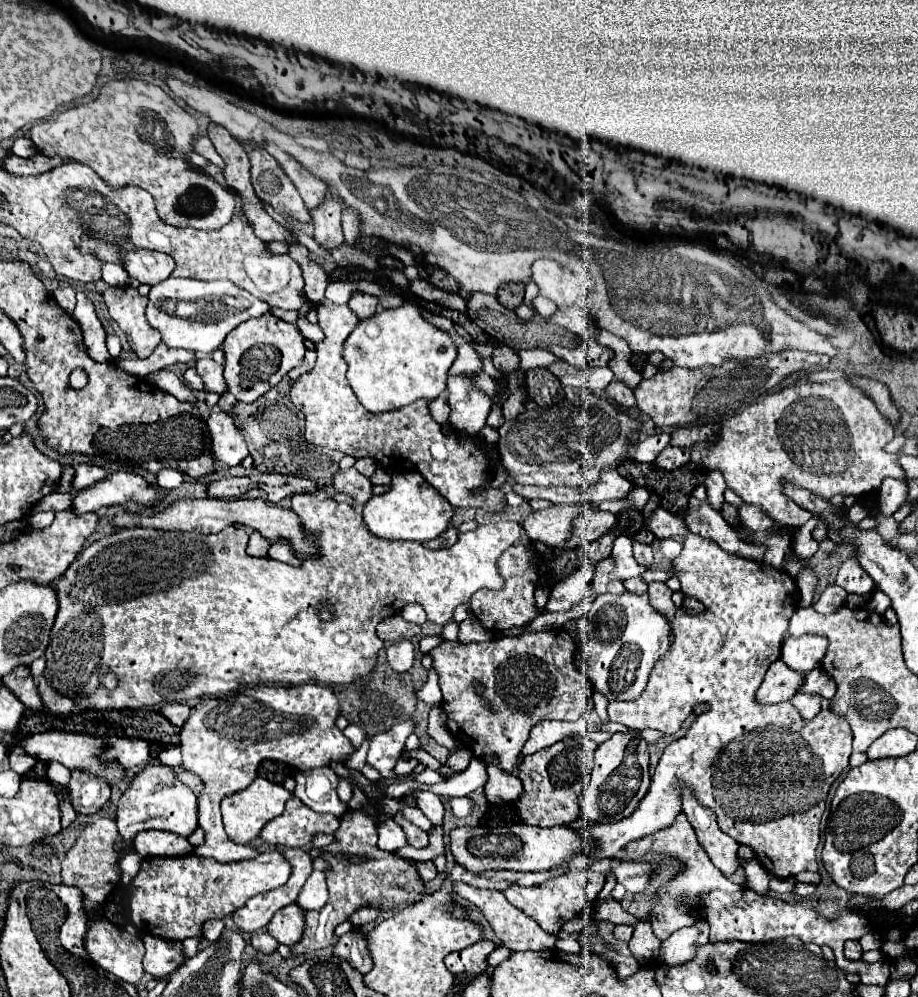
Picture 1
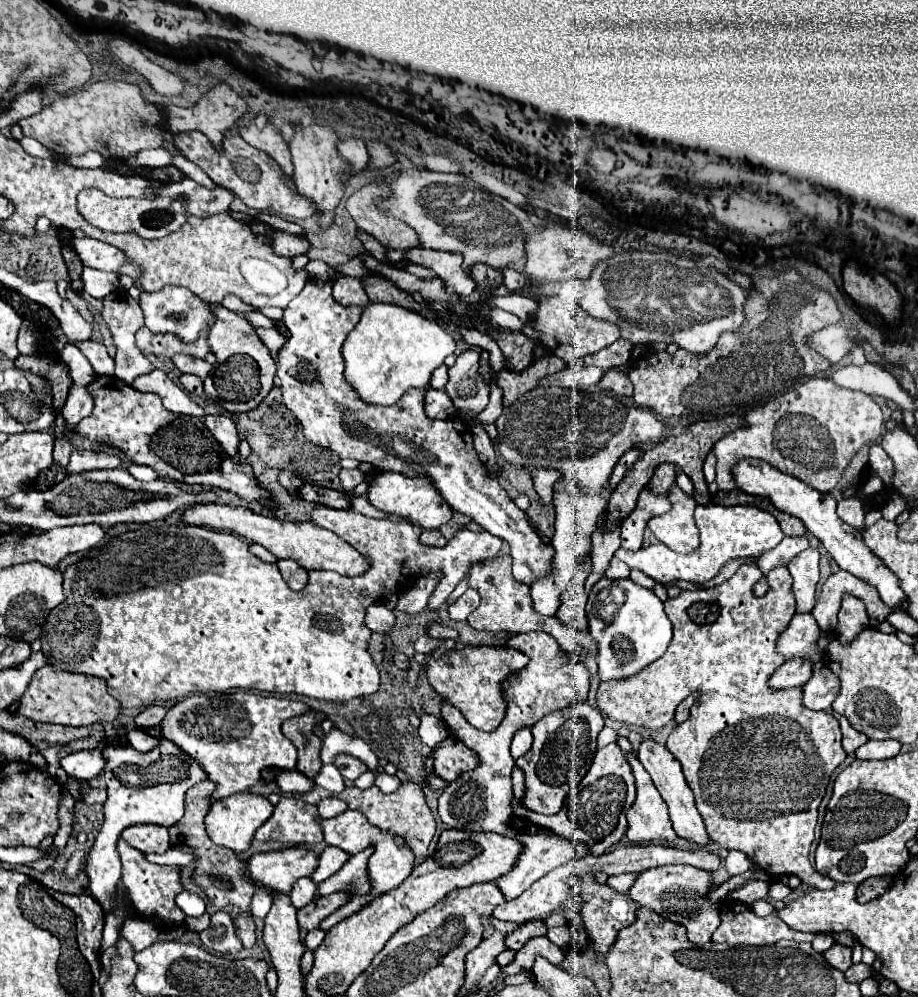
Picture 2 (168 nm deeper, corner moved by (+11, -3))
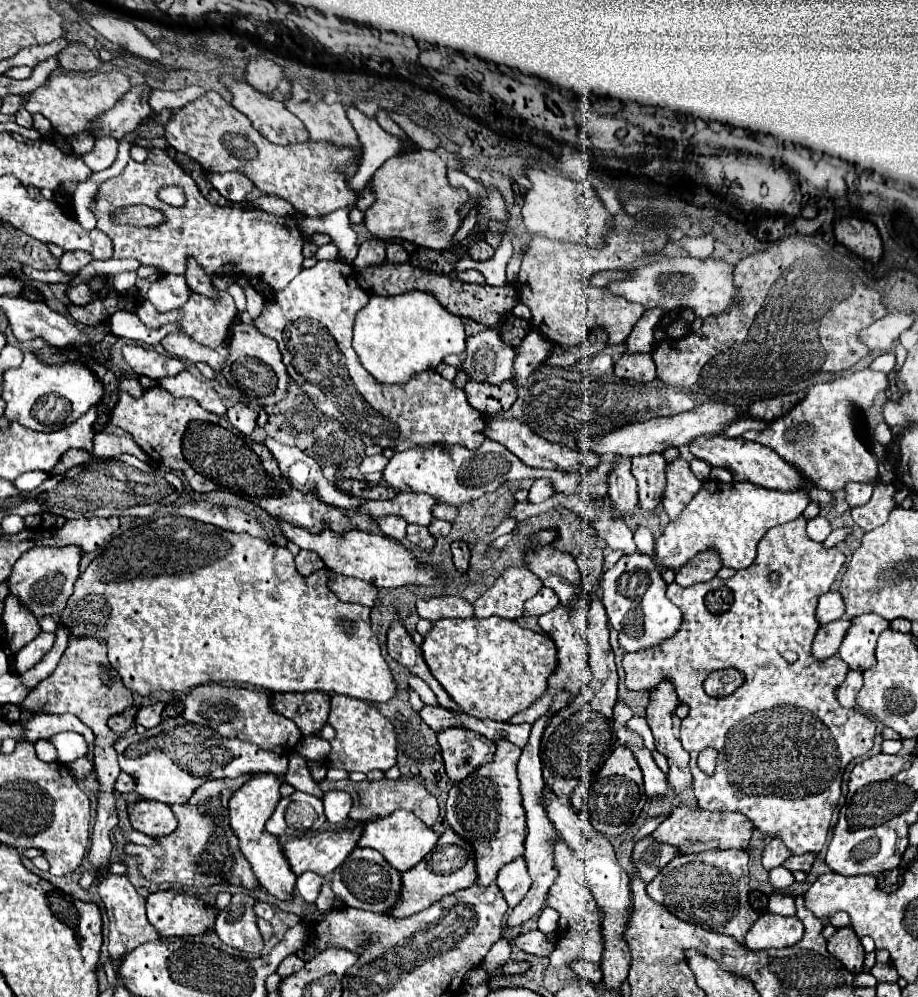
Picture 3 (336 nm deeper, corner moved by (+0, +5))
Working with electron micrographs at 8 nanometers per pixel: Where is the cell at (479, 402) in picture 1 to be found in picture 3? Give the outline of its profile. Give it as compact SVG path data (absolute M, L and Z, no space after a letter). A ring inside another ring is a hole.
M484 329L466 339L466 359L462 371L468 379L500 385L512 377L514 349L500 339L498 329Z

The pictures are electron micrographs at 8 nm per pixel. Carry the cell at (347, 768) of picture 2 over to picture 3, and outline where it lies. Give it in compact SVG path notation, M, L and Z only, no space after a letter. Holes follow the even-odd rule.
M332 695L330 703L332 707L328 723L336 729L336 739L330 741L332 753L328 757L328 765L350 773L370 773L372 769L388 771L392 765L396 765L397 734L392 723L384 715L380 715L366 701L352 699L346 695Z

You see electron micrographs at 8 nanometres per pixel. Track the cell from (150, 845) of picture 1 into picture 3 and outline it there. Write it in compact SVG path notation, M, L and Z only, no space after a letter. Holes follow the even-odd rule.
M158 801L132 803L128 807L128 817L132 821L132 829L150 837L166 837L176 829L176 817L172 809Z

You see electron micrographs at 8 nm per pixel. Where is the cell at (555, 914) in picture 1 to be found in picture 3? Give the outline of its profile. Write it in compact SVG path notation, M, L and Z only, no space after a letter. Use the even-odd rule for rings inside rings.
M678 807L674 813L658 825L652 833L658 843L670 843L680 855L702 853L710 849L746 849L752 837L752 825L740 817L740 813L712 813L712 811L690 811L688 807Z

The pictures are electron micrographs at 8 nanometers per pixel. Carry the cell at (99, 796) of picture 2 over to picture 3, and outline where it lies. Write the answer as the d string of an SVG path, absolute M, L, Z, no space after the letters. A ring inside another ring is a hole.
M120 773L118 779L116 779L116 783L114 783L114 791L116 793L132 793L132 789L134 789L132 777L128 773Z

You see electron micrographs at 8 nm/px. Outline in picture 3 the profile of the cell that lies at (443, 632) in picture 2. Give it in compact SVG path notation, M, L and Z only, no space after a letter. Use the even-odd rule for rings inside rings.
M438 597L430 601L418 601L418 615L428 621L440 619L470 619L474 615L474 607L462 597Z

